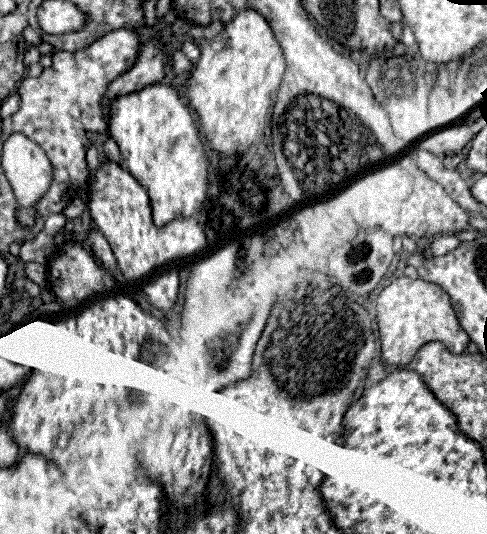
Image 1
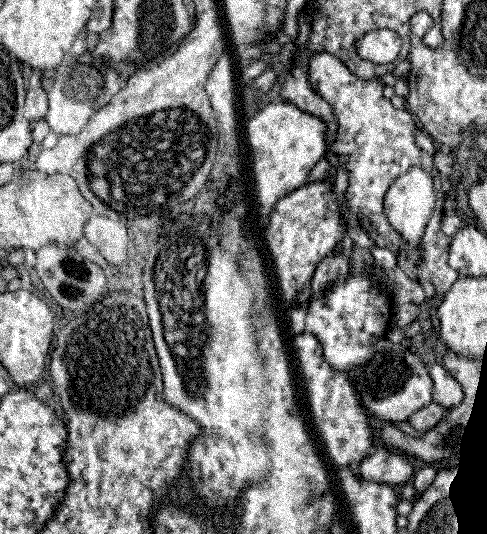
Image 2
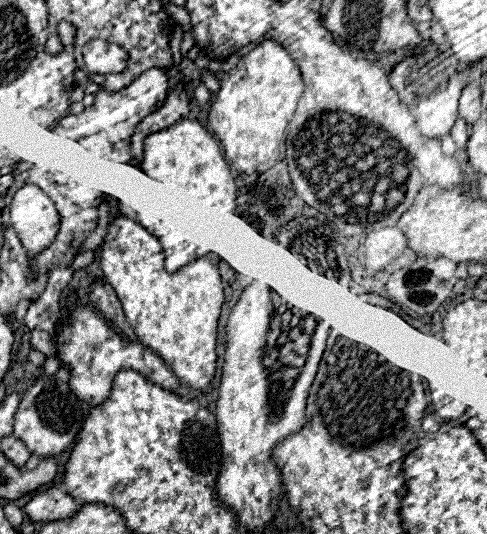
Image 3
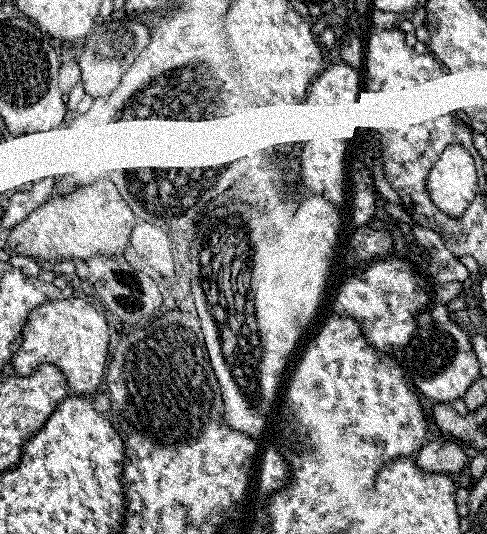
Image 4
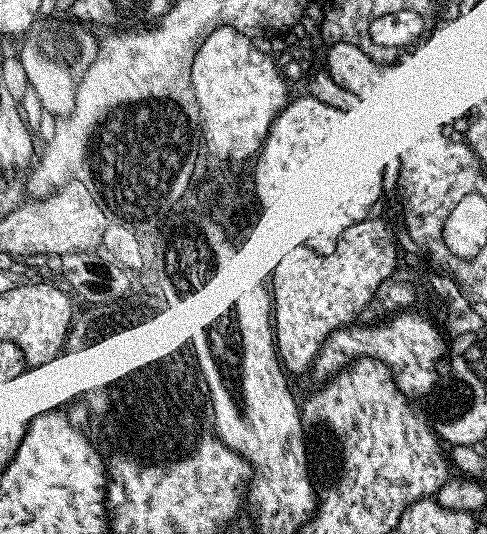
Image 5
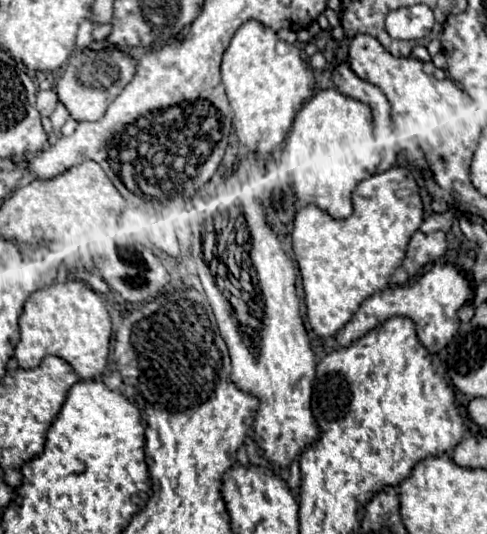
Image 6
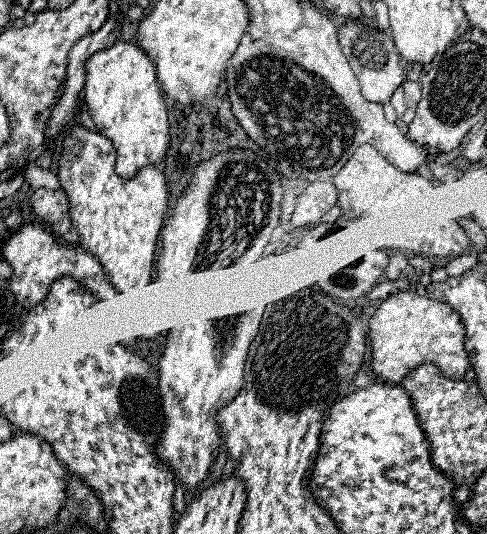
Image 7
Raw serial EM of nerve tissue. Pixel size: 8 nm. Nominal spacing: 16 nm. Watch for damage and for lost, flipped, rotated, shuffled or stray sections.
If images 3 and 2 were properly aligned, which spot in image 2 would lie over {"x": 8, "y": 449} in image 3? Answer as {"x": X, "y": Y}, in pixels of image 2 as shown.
{"x": 435, "y": 414}

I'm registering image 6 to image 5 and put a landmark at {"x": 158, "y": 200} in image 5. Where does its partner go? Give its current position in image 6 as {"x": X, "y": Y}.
{"x": 185, "y": 183}

